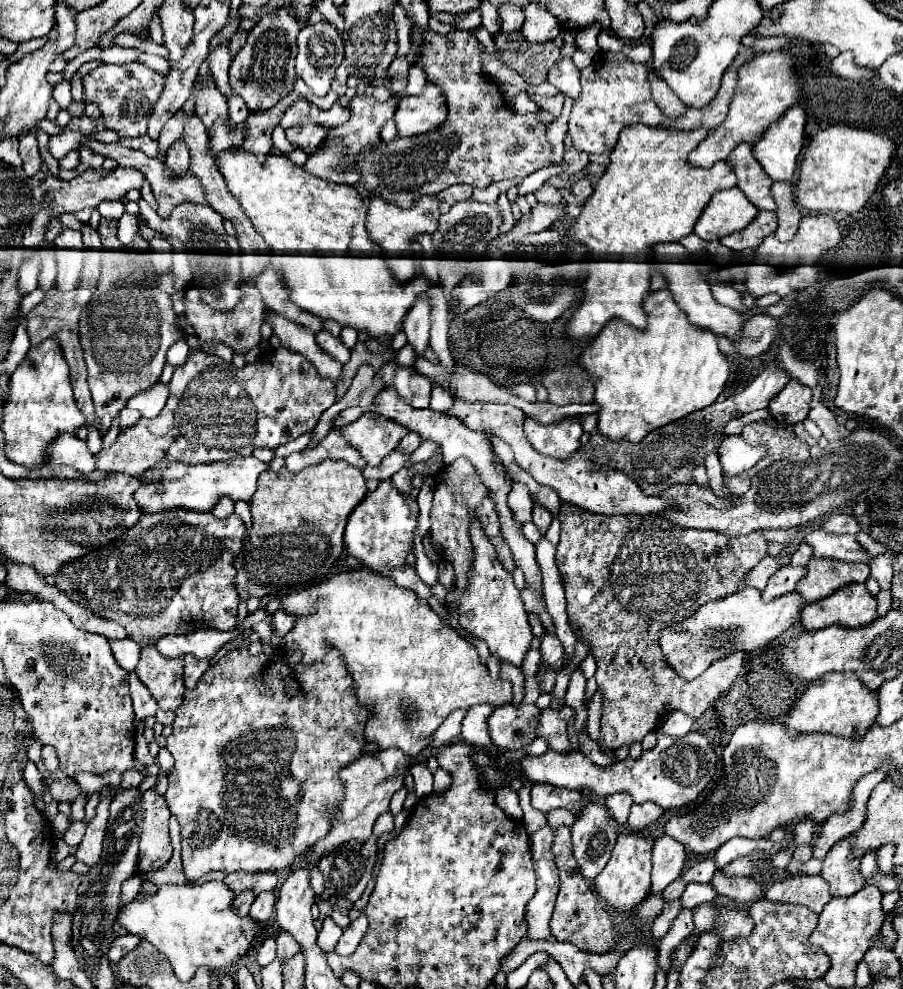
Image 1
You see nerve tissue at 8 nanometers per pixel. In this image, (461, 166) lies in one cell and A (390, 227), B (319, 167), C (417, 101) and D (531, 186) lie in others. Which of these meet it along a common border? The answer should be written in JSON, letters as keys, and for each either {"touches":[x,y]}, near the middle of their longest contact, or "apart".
{"A":{"touches":[400,205]},"B":{"touches":[360,177]},"C":{"touches":[442,122]},"D":{"touches":[535,171]}}

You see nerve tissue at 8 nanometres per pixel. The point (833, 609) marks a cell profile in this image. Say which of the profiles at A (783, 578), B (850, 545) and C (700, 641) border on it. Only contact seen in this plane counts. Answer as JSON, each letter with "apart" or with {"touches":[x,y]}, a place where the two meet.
{"A":"apart","B":"apart","C":{"touches":[800,612]}}

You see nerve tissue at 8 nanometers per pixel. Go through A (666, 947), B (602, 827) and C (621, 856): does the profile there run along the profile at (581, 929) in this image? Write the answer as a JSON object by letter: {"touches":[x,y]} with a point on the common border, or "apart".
{"A":"apart","B":{"touches":[574,859]},"C":{"touches":[601,898]}}

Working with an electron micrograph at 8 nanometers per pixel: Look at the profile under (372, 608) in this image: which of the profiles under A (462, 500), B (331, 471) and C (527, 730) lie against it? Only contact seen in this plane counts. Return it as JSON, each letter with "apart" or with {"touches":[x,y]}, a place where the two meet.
{"A":"apart","B":{"touches":[325,579]},"C":{"touches":[503,704]}}

